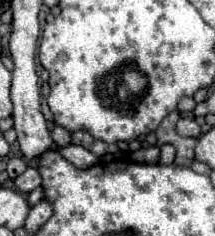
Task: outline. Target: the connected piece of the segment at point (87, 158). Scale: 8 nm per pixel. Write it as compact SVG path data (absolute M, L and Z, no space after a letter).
M69 144L65 148L59 148L59 154L65 160L69 160L71 164L75 164L77 168L89 168L89 166L99 162L99 158L95 154L91 154L89 150L85 150L85 148L77 146L77 144Z

